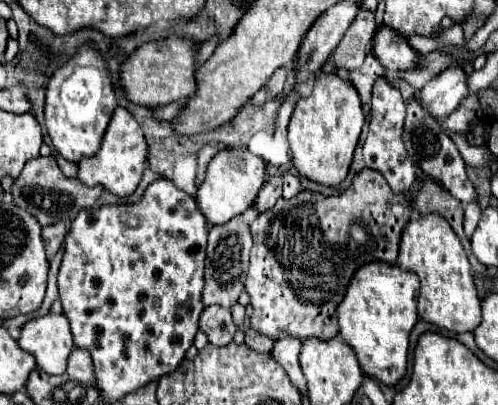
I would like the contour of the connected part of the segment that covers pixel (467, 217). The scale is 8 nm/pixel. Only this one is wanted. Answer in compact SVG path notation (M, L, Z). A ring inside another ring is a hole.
M470 202L470 204L466 204L466 208L464 208L464 234L470 238L472 236L472 232L476 230L476 226L478 226L478 220L480 220L480 206L478 206L478 202Z

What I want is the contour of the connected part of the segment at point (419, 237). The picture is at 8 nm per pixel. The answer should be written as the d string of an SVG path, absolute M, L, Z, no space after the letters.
M426 214L408 222L400 240L396 264L402 270L418 274L420 278L422 288L418 296L418 316L424 322L436 324L456 334L472 332L480 324L480 298L476 296L470 262L458 236L442 216Z

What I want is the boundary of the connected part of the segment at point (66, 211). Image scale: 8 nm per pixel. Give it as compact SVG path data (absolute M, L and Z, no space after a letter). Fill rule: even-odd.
M38 156L26 162L22 174L12 180L10 194L12 194L12 202L34 214L40 226L50 226L54 222L72 222L80 210L94 208L98 204L98 196L102 194L102 188L98 186L90 188L78 182L76 178L66 178L60 172L54 156Z

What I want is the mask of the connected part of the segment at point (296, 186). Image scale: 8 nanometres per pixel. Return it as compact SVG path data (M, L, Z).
M286 174L284 176L284 188L282 188L284 192L282 192L282 198L294 198L298 192L300 192L300 182L298 182L298 178L296 176L292 176L292 174Z

